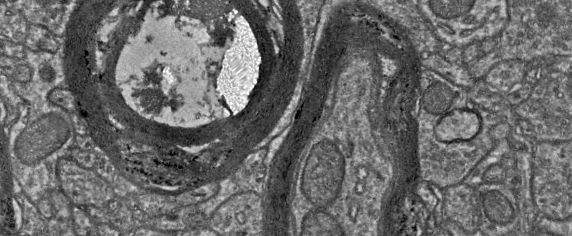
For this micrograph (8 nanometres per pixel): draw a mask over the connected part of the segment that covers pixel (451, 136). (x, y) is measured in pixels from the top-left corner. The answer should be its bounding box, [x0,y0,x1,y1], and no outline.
[435,109,481,142]

